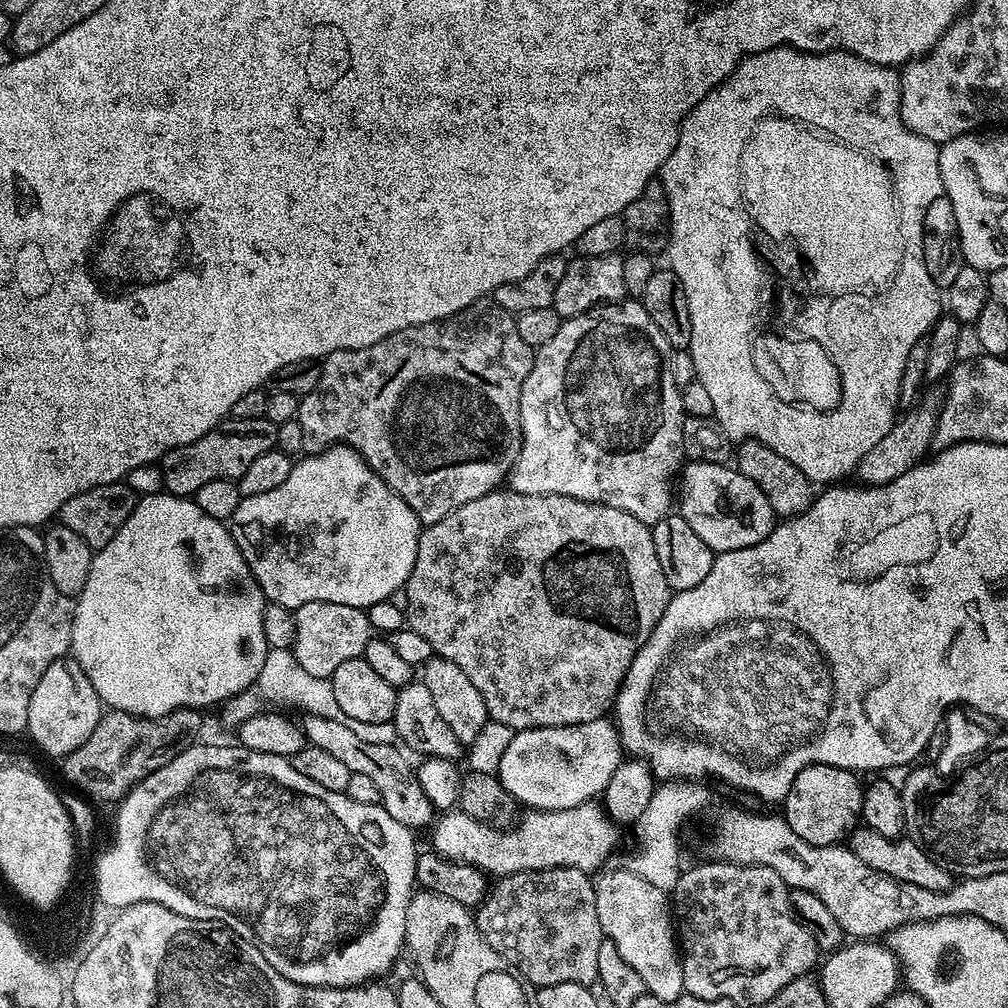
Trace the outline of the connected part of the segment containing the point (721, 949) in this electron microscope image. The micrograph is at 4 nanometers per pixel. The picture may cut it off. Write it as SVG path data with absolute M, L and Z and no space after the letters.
M712 860L707 863L696 864L693 868L685 867L681 877L678 878L676 888L670 893L670 900L674 905L674 920L678 925L679 951L682 953L684 966L684 991L687 995L697 996L703 1000L733 1000L737 1006L744 1006L744 1004L758 1006L762 1002L774 998L774 994L778 994L778 990L782 990L782 986L786 986L786 982L794 982L794 978L813 971L812 963L815 962L816 956L818 957L815 940L807 932L806 927L800 925L796 920L792 910L792 898L788 883L774 870L770 870L770 866L727 864L724 860Z

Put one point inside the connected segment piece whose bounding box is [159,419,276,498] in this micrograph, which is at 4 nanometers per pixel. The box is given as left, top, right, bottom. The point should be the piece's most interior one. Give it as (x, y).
(225, 454)

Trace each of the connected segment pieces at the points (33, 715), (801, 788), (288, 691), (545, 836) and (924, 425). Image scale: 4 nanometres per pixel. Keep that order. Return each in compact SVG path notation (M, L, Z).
M55 660L50 662L50 666L46 666L46 674L42 674L38 686L34 686L28 707L26 732L27 735L32 735L33 742L46 755L63 758L78 750L78 746L82 746L82 742L86 742L86 738L94 734L94 726L98 726L101 715L101 698L77 660Z
M811 764L803 768L782 802L782 815L790 830L814 846L847 841L862 820L860 807L864 801L864 788L860 780L857 773L838 766Z
M270 648L263 661L262 670L259 671L259 678L253 687L248 688L238 695L232 696L221 705L222 722L232 730L237 729L247 718L263 709L261 698L274 698L280 704L290 704L306 713L318 717L343 721L344 715L340 711L338 704L333 701L333 686L329 679L317 678L314 674L309 674L298 660L294 658L291 649Z
M589 802L574 806L570 810L542 812L528 810L519 817L518 823L501 830L495 838L495 861L488 864L487 875L499 878L509 872L529 872L547 868L577 868L589 874L595 868L603 869L610 857L617 851L620 829L616 821L608 817L599 803Z
M936 386L929 388L932 389L928 393L925 391L919 397L918 403L912 406L917 406L917 408L910 409L905 416L903 413L893 424L890 434L886 434L886 438L882 438L882 442L878 442L878 446L874 446L874 450L870 450L870 454L866 454L866 458L862 458L857 464L855 475L860 476L859 483L861 485L894 482L898 478L902 478L902 474L909 472L929 455L928 447L930 449L933 447L940 408L944 405L944 392L941 389L936 389L939 388Z

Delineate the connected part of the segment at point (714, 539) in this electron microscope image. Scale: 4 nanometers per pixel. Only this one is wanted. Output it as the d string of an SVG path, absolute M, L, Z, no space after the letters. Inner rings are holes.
M694 460L685 463L682 468L682 480L684 476L684 509L682 515L686 522L690 522L690 527L706 546L710 546L712 551L719 554L730 550L742 550L762 542L772 532L774 527L774 513L766 494L750 478L746 478L735 467L728 464L711 464Z

